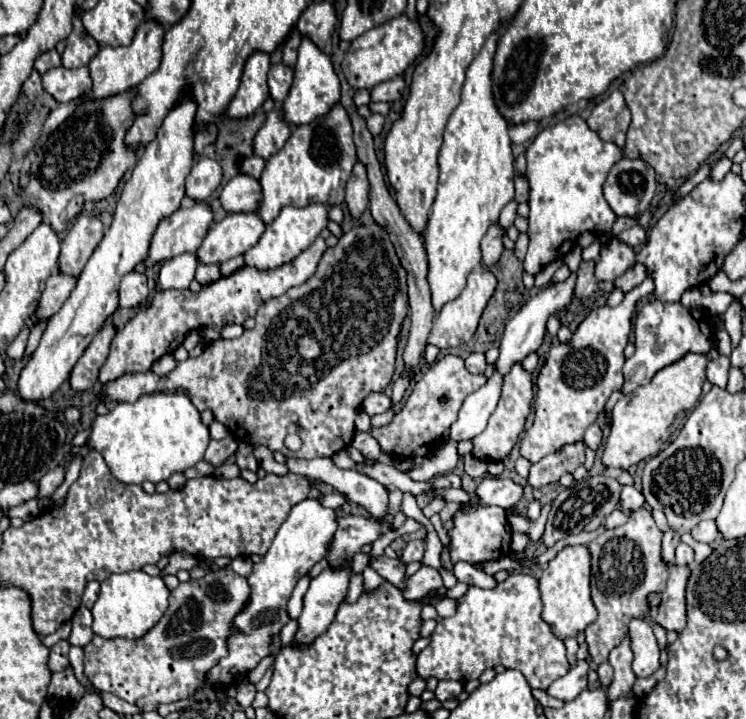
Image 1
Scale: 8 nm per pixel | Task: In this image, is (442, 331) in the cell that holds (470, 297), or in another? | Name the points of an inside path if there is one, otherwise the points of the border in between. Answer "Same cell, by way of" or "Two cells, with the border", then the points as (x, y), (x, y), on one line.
Same cell, by way of (455, 312)

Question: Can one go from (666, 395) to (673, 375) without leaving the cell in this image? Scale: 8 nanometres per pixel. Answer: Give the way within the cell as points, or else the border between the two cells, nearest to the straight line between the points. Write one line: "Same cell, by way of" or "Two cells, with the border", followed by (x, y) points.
Same cell, by way of (666, 385)

